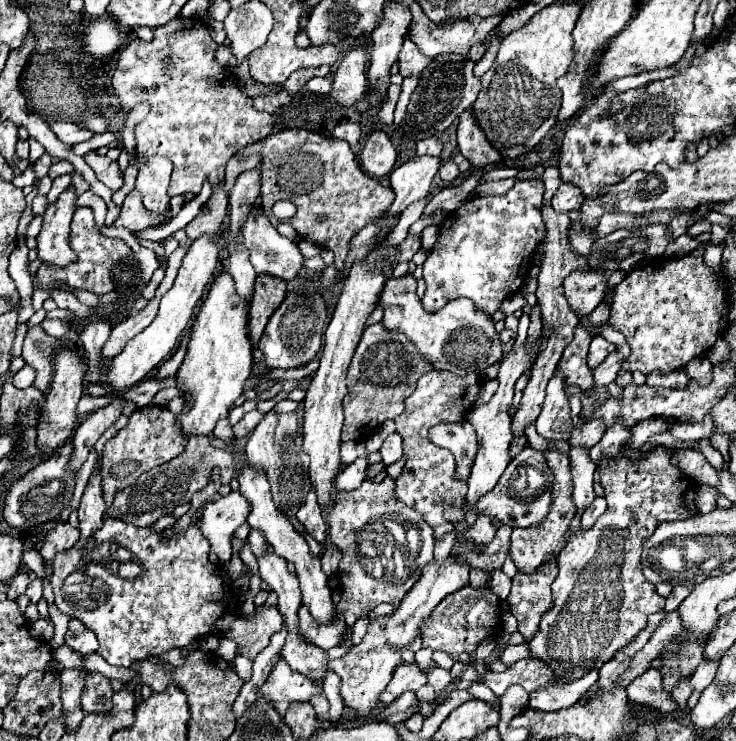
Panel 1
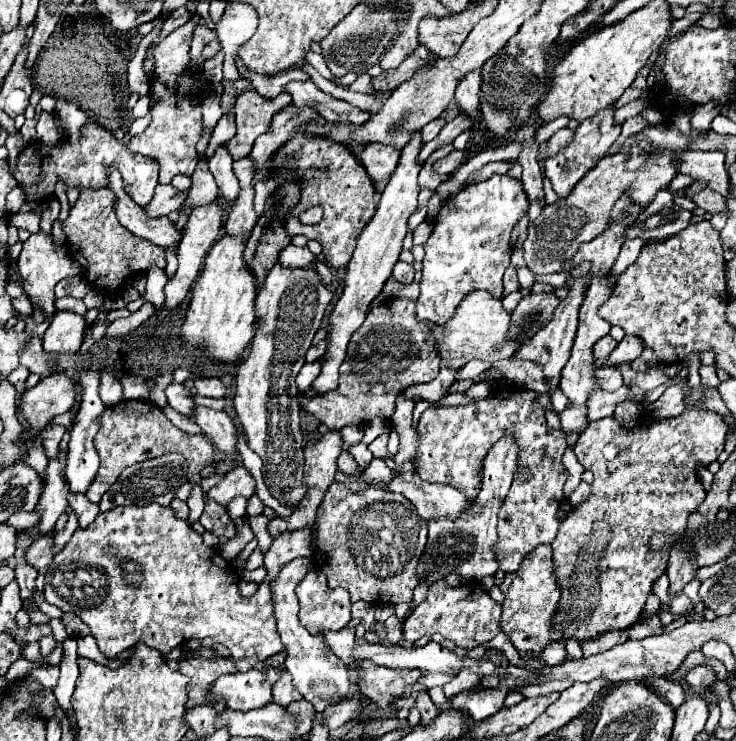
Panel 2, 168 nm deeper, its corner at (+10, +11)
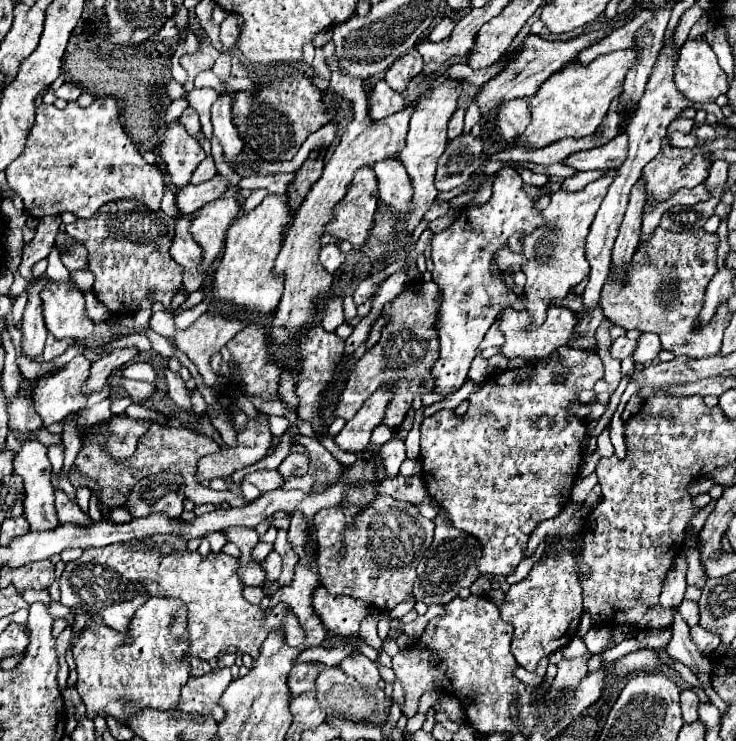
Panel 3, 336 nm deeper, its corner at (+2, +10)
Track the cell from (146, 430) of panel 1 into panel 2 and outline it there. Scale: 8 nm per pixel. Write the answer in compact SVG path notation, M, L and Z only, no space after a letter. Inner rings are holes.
M120 401L114 407L106 407L102 413L102 425L98 437L94 437L94 447L100 455L100 469L94 485L86 491L86 497L92 503L100 503L100 497L110 489L110 485L120 477L120 473L140 461L164 455L164 453L182 453L188 461L188 481L198 483L201 480L200 471L208 461L212 461L214 449L206 435L190 435L180 431L160 407L152 405L150 401Z

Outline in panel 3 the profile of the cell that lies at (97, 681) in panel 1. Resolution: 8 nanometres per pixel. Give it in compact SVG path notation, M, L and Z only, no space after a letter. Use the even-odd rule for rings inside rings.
M154 596L148 598L132 616L128 632L110 630L100 616L92 616L86 624L80 640L72 648L78 672L78 694L86 706L86 716L114 716L118 722L124 720L142 708L158 708L158 710L174 710L180 700L180 690L188 682L190 662L186 660L186 606L174 598Z

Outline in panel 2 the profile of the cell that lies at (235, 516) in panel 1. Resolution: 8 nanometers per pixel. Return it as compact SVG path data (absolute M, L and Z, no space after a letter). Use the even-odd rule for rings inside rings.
M240 465L236 469L232 469L230 473L226 473L226 477L208 491L208 499L218 505L228 505L238 495L252 497L254 487L256 487L256 483L254 483L250 471Z

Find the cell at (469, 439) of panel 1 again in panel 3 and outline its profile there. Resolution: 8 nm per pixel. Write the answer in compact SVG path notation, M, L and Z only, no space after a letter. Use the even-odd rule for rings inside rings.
M560 346L556 354L562 360L534 360L522 368L488 376L484 386L470 396L466 418L460 420L452 410L440 410L420 426L420 456L426 488L450 514L454 528L480 542L480 574L512 574L524 556L530 532L540 522L558 516L570 502L570 492L582 464L582 442L586 440L586 420L574 416L570 404L578 402L578 390L590 390L604 378L604 364L598 354L570 346ZM556 378L564 382L556 384Z

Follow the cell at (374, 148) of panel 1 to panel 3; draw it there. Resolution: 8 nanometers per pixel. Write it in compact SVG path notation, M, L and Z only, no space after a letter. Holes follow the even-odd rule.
M386 158L382 162L374 164L374 174L378 180L378 192L380 200L394 210L406 214L412 206L412 194L414 188L410 184L410 178L406 174L406 168L396 158Z

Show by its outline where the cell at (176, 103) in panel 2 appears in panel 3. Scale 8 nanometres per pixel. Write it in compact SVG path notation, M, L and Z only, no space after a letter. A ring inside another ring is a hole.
M172 122L168 126L160 152L170 182L180 188L190 182L192 172L206 158L202 146L186 132L180 122Z

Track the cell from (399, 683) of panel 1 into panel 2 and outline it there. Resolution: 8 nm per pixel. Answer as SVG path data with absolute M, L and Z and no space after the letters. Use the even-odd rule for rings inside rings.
M362 661L360 669L362 669L364 697L372 699L380 707L390 707L392 699L402 697L404 687L414 683L421 676L419 669L412 669L409 671L409 679L406 679L396 669L380 667L380 665L374 665L372 661L368 661L368 665L364 665Z

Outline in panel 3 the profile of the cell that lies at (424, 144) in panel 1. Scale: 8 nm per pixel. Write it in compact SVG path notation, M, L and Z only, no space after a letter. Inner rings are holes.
M456 110L450 120L450 126L448 126L448 138L460 136L462 130L464 130L464 110Z

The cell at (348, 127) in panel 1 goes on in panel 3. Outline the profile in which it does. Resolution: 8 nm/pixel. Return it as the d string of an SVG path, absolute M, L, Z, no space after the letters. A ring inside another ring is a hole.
M384 80L374 84L374 94L368 94L368 104L370 104L370 118L374 120L388 118L390 114L396 114L410 106L398 92L390 90L390 86L386 86Z

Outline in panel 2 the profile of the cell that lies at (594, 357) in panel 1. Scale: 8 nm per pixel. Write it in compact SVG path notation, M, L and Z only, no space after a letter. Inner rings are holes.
M604 335L602 339L598 339L596 343L594 343L594 357L596 359L602 359L602 357L606 357L614 347L616 347L618 343L610 337L610 335Z

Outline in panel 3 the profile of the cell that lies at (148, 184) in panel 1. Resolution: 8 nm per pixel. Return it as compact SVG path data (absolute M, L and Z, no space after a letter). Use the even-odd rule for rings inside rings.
M112 96L96 98L86 108L80 108L78 102L68 102L64 110L40 104L26 150L5 174L9 186L22 198L24 210L38 220L64 212L90 218L102 204L122 198L138 198L158 210L164 196L162 172L144 160L122 130L120 104Z

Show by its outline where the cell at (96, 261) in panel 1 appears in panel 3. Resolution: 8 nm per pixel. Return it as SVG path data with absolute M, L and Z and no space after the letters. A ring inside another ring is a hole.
M116 200L102 206L92 220L76 220L66 226L68 236L86 246L88 264L96 276L92 292L112 314L134 314L156 302L168 308L176 292L184 290L184 270L170 256L174 224L174 216L150 210L140 200Z

